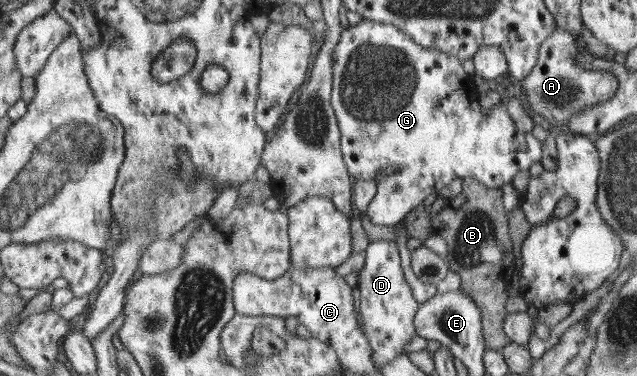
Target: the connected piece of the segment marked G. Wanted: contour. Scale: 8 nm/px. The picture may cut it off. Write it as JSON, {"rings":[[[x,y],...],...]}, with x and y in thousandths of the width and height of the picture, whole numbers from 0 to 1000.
{"rings":[[[570,51],[560,66],[538,77],[537,101],[534,101],[532,122],[527,128],[524,146],[524,215],[523,215],[523,250],[520,255],[520,274],[526,287],[526,301],[532,316],[532,338],[537,351],[535,386],[538,394],[538,418],[542,420],[546,452],[557,479],[586,479],[593,492],[592,519],[581,540],[578,559],[573,564],[579,574],[582,590],[587,596],[603,598],[608,609],[614,609],[619,596],[634,585],[641,566],[662,545],[669,532],[667,521],[675,521],[689,500],[697,500],[703,489],[710,489],[716,473],[732,473],[732,468],[747,471],[749,479],[760,487],[763,495],[776,503],[785,503],[791,489],[805,484],[807,468],[819,452],[829,452],[838,431],[848,431],[851,420],[851,378],[834,356],[823,351],[813,340],[810,322],[804,316],[804,306],[796,293],[796,266],[788,263],[785,287],[782,290],[782,324],[772,324],[776,314],[776,290],[769,301],[760,303],[760,293],[754,285],[750,269],[750,234],[744,229],[743,207],[733,199],[725,184],[724,162],[719,160],[713,168],[697,165],[688,170],[684,165],[686,136],[662,125],[655,117],[651,106],[641,90],[641,85],[619,69],[617,64],[597,64],[587,53]]]}

